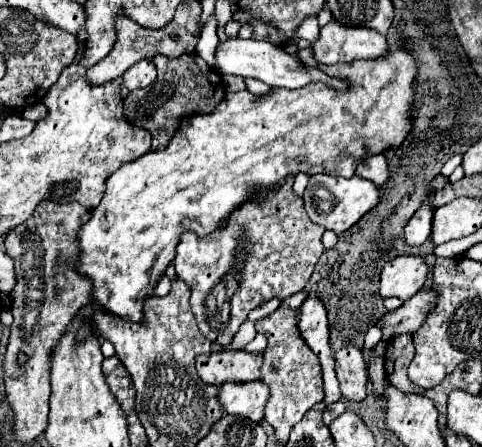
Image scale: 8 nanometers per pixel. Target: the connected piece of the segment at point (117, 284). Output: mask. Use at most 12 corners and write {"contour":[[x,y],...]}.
{"contour":[[416,57],[226,93],[106,181],[90,305],[142,321],[180,233],[408,135]]}

